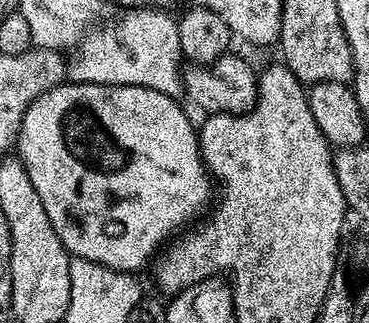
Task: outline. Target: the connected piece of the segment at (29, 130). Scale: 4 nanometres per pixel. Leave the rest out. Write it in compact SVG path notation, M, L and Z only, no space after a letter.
M63 81L32 101L19 127L16 155L26 167L28 177L48 213L48 221L52 221L52 229L56 229L56 237L60 237L64 249L69 251L71 256L96 262L116 271L141 273L145 267L147 270L151 266L152 260L163 250L167 240L177 236L183 229L189 228L207 210L212 199L212 176L207 171L206 163L198 148L198 132L195 124L190 124L185 109L178 102L175 96L156 93L156 89L144 89L132 85L105 87L95 83L73 81Z

